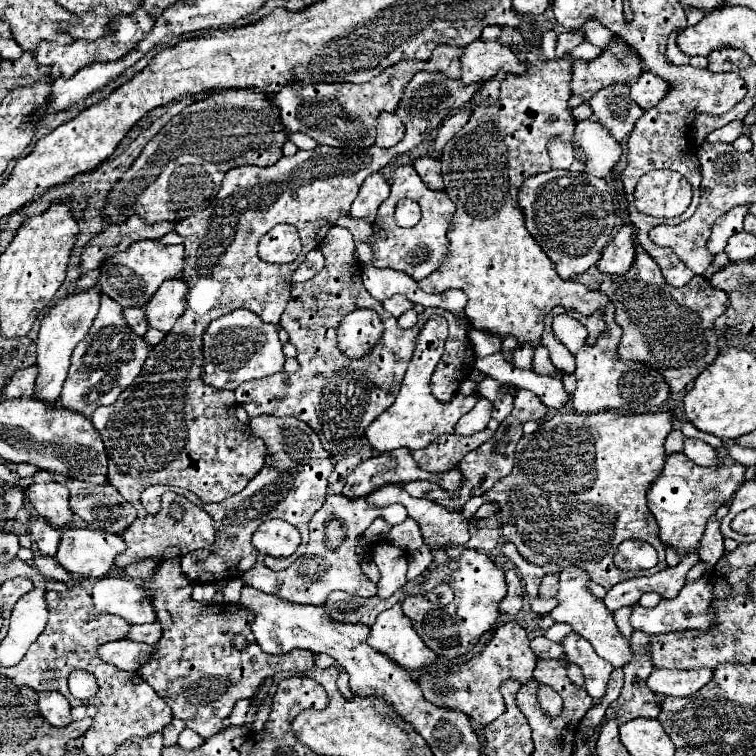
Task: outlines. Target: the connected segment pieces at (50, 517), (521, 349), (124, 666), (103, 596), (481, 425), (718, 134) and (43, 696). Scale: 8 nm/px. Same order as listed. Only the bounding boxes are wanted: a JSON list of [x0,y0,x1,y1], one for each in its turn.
[[27,472,73,528],[513,344,533,370],[99,640,153,670],[93,576,157,624],[455,398,493,436],[705,120,741,142],[39,692,71,726]]

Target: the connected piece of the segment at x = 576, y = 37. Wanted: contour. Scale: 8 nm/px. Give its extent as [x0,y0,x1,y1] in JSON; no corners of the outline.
[557,30,585,58]

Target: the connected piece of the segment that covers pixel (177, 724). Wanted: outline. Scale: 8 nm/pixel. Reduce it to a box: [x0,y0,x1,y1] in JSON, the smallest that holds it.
[163,718,185,746]

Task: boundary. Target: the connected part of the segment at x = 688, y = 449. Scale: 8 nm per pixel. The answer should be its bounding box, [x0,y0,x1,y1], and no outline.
[685,438,721,468]

